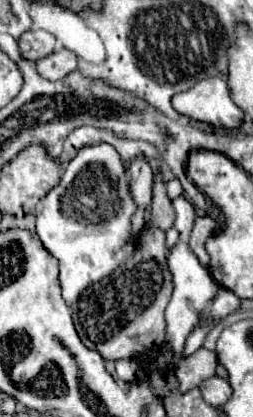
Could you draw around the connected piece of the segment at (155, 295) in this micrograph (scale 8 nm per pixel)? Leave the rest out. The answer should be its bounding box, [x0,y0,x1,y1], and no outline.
[73,227,173,359]

